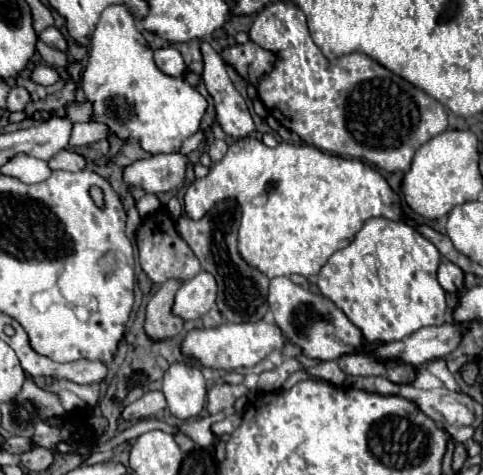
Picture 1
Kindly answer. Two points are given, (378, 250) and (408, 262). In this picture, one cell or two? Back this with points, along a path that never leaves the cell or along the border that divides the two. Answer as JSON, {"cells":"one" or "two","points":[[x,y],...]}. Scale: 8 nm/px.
{"cells":"one","points":[[401,271]]}

